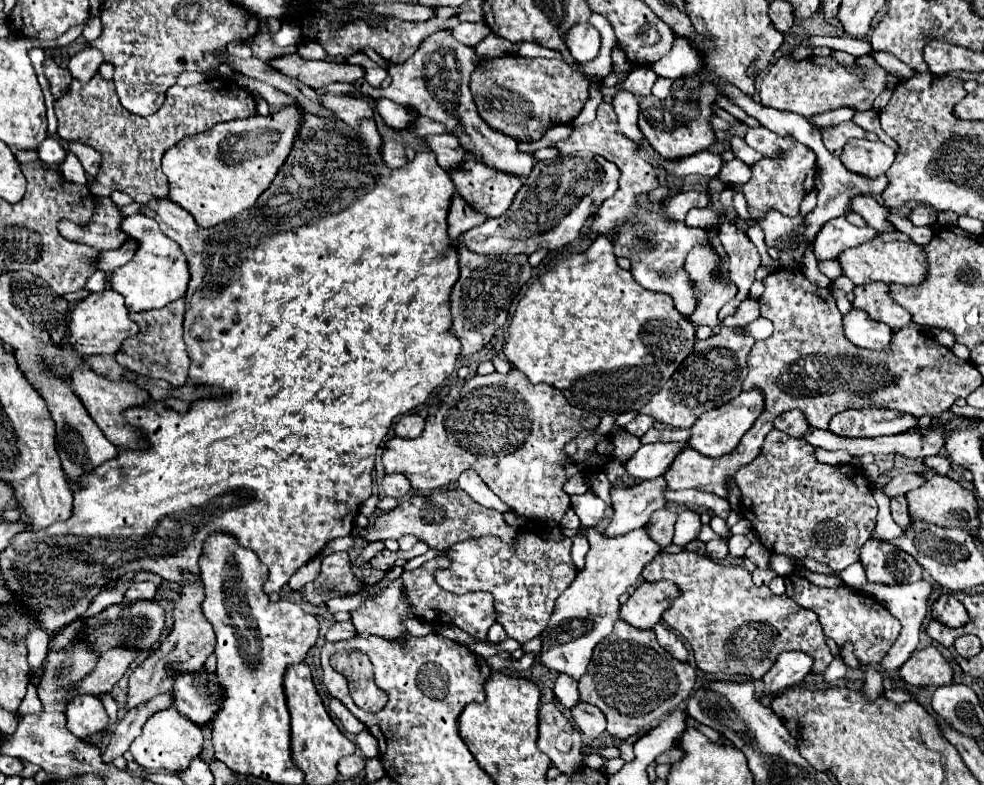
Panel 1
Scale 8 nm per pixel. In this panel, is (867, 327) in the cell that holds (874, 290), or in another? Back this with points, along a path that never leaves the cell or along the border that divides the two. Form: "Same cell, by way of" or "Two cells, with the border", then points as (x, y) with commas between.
Two cells, with the border (853, 307), (867, 312), (873, 320), (887, 324), (887, 326), (892, 328), (892, 331)

